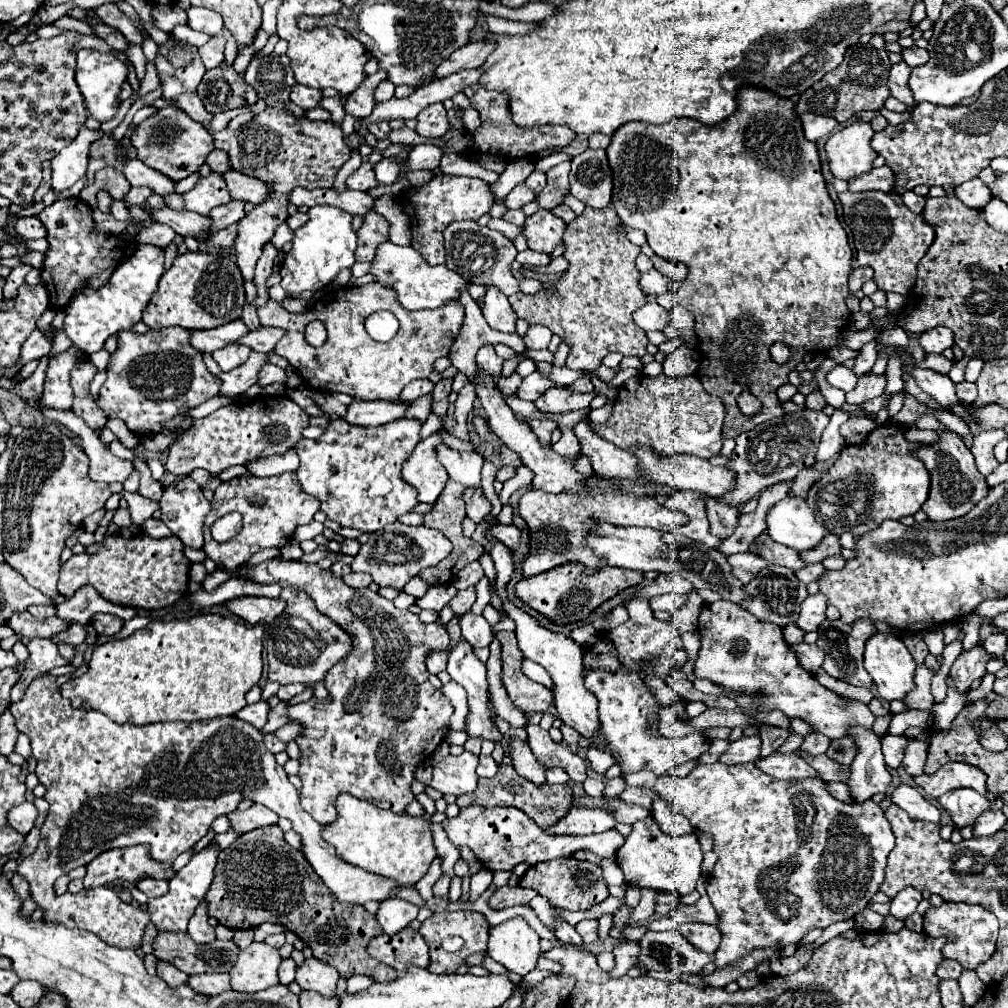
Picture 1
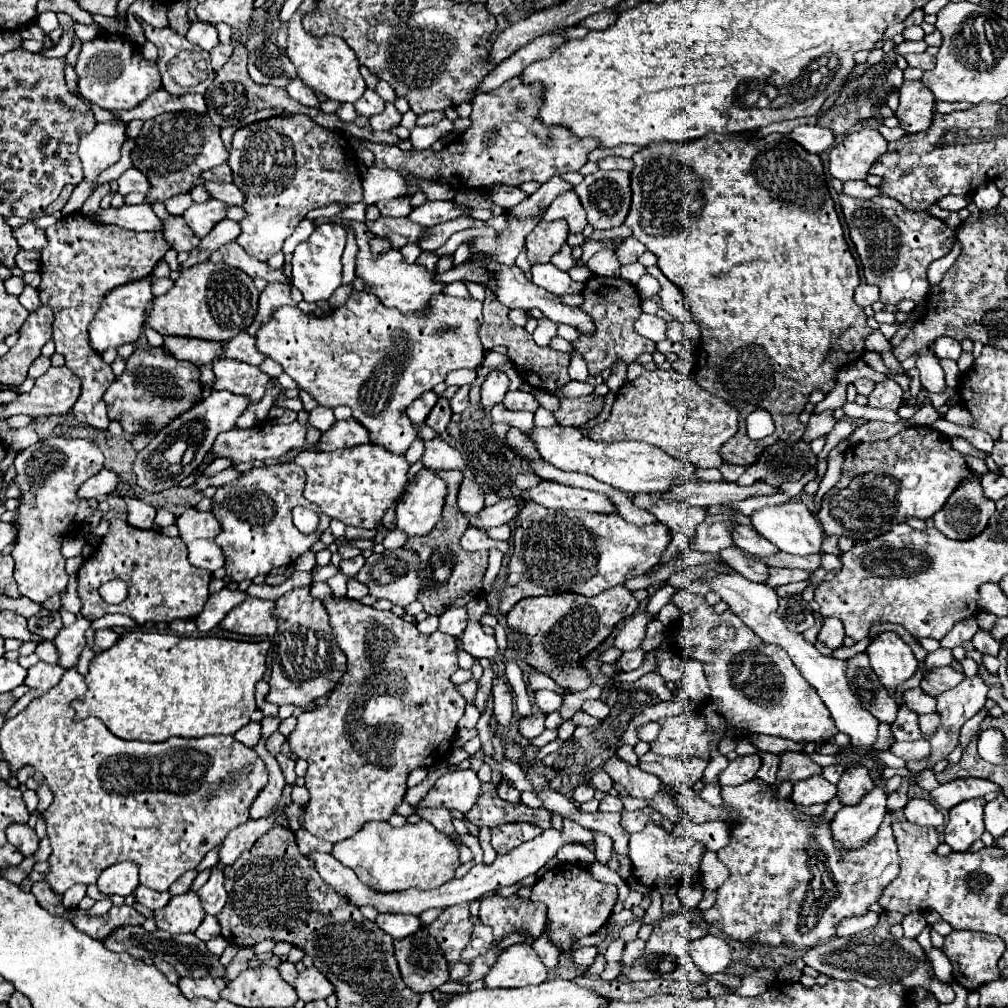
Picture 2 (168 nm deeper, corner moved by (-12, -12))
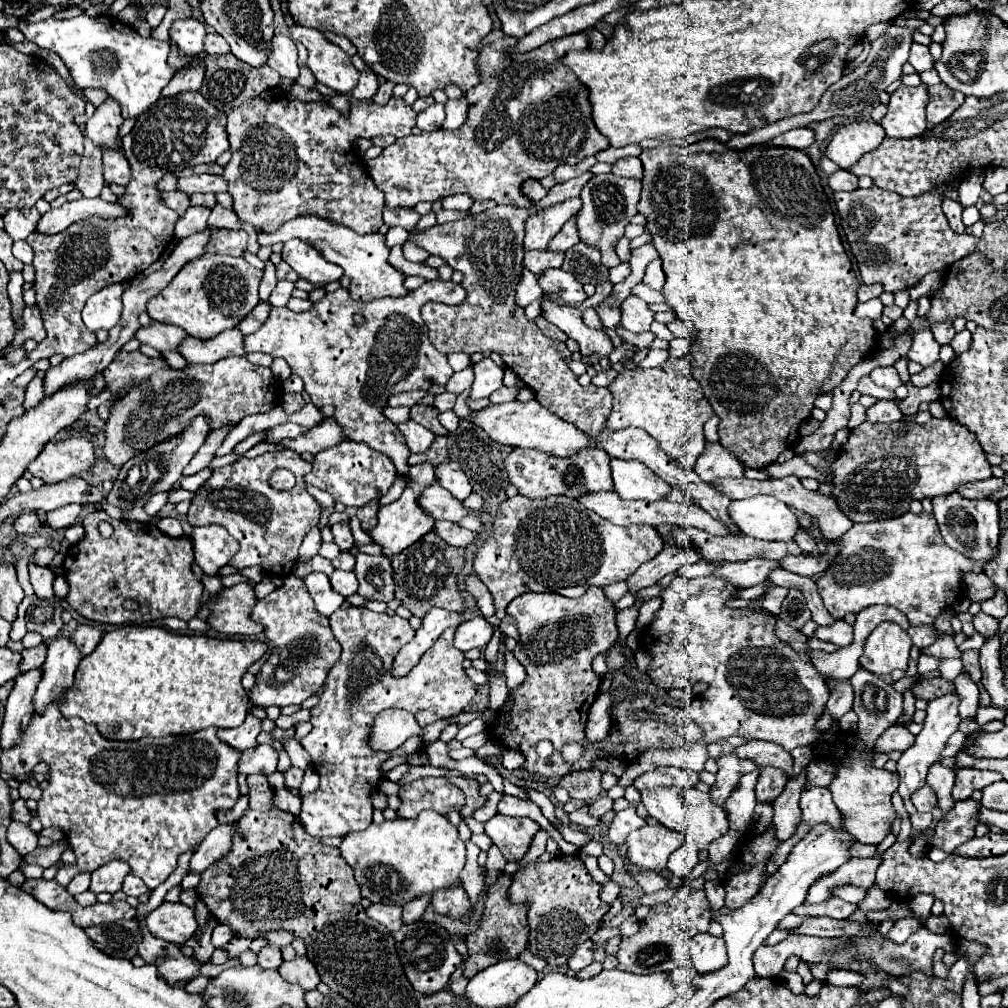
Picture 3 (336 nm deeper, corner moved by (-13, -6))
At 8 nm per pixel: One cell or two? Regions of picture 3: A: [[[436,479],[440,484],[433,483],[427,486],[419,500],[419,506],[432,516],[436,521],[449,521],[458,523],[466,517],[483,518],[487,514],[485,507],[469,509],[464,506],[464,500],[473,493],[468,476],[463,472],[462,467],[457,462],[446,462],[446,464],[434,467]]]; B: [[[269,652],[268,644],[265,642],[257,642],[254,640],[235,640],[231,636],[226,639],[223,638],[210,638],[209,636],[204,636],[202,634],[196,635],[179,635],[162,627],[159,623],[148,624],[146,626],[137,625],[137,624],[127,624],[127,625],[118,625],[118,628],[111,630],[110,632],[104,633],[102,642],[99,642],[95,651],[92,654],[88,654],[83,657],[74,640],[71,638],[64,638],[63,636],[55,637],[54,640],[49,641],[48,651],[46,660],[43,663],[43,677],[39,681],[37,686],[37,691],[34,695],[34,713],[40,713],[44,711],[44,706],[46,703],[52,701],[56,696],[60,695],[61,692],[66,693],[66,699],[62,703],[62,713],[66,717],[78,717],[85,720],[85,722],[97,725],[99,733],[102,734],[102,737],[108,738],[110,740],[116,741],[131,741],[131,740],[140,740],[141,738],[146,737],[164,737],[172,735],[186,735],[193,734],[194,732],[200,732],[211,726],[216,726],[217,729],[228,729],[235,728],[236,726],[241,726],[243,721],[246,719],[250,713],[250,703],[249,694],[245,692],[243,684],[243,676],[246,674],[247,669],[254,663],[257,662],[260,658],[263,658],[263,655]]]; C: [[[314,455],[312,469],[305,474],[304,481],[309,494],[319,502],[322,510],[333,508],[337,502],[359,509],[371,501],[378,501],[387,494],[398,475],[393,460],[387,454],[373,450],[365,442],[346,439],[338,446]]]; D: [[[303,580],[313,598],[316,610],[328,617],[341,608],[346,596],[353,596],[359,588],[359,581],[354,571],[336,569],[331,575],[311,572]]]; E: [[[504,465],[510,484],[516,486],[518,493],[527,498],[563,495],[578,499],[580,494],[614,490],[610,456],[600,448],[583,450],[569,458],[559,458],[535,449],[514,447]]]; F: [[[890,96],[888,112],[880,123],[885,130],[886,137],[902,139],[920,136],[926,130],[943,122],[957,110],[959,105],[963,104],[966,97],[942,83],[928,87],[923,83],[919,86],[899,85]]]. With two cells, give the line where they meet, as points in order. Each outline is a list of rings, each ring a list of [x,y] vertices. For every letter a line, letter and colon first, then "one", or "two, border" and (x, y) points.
A: two, border (439, 485), (451, 493), (463, 501)
B: two, border (83, 657), (78, 663), (73, 684), (64, 691)
C: two, border (306, 485), (311, 484), (323, 489), (331, 496), (335, 503)
D: two, border (329, 575), (330, 585), (344, 597)
E: one
F: two, border (928, 87), (928, 101), (925, 109), (925, 120), (928, 128)

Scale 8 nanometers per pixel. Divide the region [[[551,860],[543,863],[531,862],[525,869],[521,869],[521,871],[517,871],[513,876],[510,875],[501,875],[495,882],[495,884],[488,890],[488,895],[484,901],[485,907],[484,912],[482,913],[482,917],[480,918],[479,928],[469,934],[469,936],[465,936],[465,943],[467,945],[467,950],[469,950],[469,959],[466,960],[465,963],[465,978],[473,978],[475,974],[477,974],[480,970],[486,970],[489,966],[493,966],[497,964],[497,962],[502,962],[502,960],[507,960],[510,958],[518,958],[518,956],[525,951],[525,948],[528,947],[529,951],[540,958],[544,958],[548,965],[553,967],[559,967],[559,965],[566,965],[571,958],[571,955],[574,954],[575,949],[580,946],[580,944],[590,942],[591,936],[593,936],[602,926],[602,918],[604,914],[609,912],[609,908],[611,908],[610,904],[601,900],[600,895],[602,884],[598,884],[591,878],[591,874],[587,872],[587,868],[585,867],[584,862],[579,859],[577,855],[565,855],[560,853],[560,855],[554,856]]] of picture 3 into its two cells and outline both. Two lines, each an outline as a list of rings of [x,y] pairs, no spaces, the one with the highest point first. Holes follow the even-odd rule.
[[[560,853],[554,857],[543,863],[531,862],[525,869],[517,871],[508,891],[513,902],[529,906],[529,951],[544,958],[548,965],[559,967],[566,965],[580,944],[590,942],[611,906],[599,898],[602,884],[591,878],[579,856]]]
[[[501,875],[495,884],[488,890],[484,901],[485,907],[480,918],[479,928],[465,936],[469,959],[465,963],[465,978],[473,978],[480,970],[486,970],[489,966],[510,958],[518,958],[525,951],[529,943],[529,923],[527,903],[516,903],[509,898],[509,887],[512,884],[512,876]]]

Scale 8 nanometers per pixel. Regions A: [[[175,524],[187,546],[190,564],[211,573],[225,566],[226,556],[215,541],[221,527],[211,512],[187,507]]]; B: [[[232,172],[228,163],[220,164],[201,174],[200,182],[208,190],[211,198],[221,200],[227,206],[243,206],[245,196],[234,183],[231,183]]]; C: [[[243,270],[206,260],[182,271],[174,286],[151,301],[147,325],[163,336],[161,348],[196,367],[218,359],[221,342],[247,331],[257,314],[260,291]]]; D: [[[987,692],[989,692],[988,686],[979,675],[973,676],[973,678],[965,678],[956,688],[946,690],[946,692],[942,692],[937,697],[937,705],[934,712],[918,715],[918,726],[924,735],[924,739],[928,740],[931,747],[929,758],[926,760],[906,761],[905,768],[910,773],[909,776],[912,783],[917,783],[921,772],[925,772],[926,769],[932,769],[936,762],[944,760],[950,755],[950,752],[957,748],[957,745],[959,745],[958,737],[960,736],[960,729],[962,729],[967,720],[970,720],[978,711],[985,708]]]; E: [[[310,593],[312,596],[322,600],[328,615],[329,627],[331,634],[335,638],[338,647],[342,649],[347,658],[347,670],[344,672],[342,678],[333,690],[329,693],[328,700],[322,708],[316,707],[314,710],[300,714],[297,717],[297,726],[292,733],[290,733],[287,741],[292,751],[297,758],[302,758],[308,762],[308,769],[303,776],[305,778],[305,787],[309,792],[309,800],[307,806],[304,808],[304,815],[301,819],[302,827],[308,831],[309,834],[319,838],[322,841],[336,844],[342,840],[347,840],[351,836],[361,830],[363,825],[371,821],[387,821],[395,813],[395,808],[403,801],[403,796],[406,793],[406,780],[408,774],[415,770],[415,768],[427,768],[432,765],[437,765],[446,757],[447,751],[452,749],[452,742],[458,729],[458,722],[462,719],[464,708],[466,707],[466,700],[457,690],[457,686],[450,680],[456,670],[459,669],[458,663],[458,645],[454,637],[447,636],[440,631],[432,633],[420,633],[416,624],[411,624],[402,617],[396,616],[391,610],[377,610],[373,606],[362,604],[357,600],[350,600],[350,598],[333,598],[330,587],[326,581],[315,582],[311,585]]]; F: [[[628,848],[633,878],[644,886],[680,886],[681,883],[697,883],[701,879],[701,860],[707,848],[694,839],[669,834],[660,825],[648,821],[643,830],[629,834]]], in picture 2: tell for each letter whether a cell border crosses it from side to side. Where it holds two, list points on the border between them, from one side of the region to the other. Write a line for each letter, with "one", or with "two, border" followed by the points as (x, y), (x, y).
A: one
B: two, border (202, 181), (212, 180), (230, 183)
C: two, border (163, 337), (165, 335), (180, 335), (220, 342)
D: two, border (935, 711), (939, 716), (939, 721), (935, 732), (929, 740)
E: one
F: one

